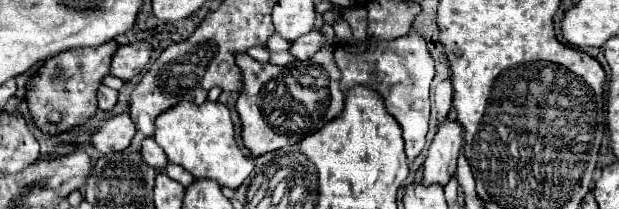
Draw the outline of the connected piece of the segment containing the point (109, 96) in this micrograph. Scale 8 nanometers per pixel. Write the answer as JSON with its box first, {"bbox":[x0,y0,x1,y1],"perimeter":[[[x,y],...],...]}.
{"bbox":[98,85,118,111],"perimeter":[[[102,85],[98,89],[98,105],[100,105],[102,111],[112,111],[116,101],[118,101],[118,91],[114,91],[114,89],[106,87],[106,85]]]}

